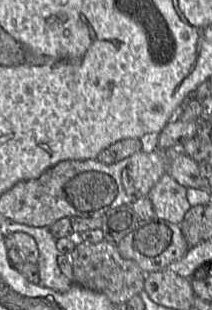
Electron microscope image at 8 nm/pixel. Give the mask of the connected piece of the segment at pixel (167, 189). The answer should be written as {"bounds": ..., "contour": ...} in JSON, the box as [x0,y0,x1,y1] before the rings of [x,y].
{"bounds":[147,174,191,225],"contour":[[[164,174],[147,195],[152,202],[155,216],[179,225],[191,208],[186,189],[169,174]]]}

